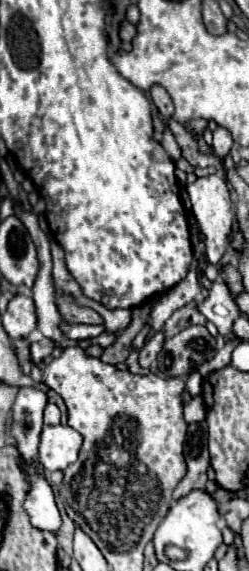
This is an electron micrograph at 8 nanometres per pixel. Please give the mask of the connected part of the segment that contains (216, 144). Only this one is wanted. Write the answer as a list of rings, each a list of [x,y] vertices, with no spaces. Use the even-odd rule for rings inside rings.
[[[217,126],[215,130],[213,130],[213,152],[215,152],[215,156],[219,158],[219,160],[223,160],[227,154],[229,154],[229,150],[231,150],[231,146],[233,146],[233,138],[231,138],[231,134],[225,130],[225,128],[221,128],[221,126]]]

